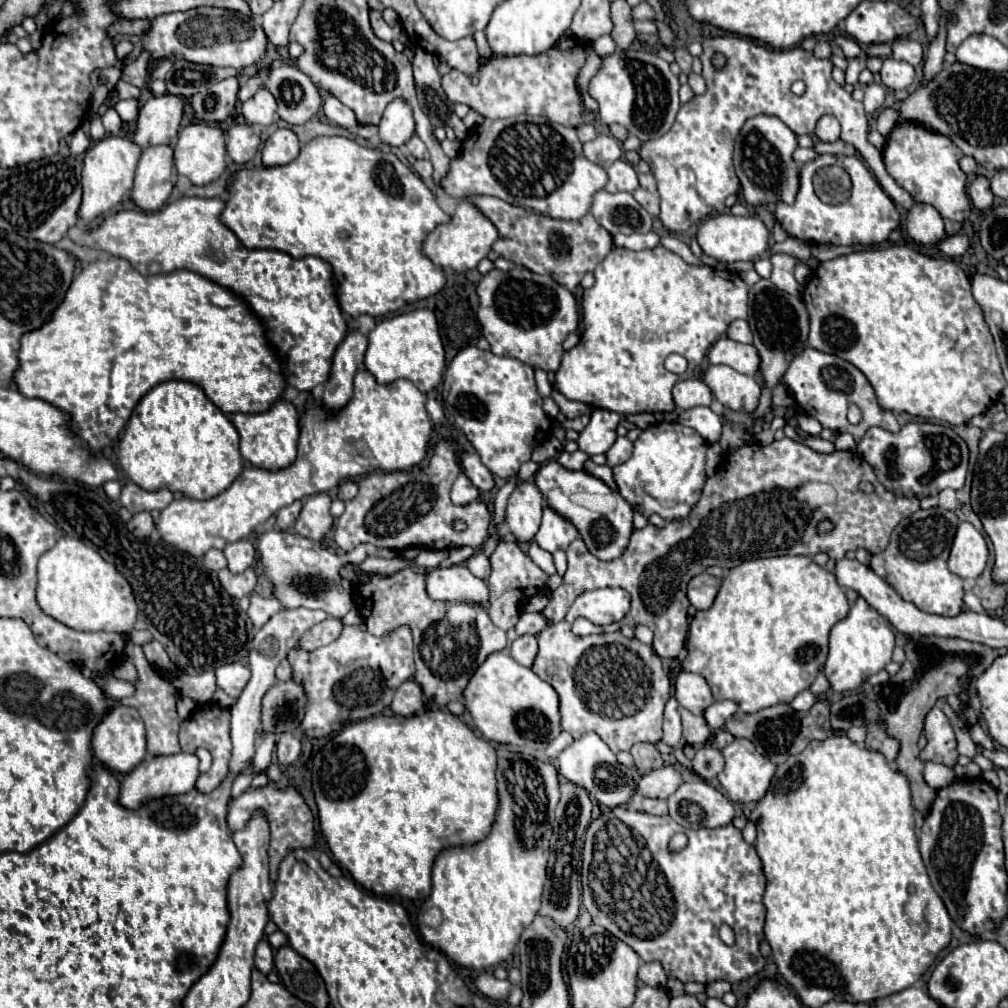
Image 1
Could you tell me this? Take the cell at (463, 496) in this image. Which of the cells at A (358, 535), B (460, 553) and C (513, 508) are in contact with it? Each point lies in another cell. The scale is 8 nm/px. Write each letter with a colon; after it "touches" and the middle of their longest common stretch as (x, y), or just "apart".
A: touches (450, 495)
B: apart
C: apart

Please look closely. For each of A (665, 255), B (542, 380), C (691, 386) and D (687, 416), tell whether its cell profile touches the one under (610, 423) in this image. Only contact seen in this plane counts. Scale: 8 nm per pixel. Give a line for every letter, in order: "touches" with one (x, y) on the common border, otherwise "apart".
A: touches (608, 409)
B: apart
C: apart
D: apart

